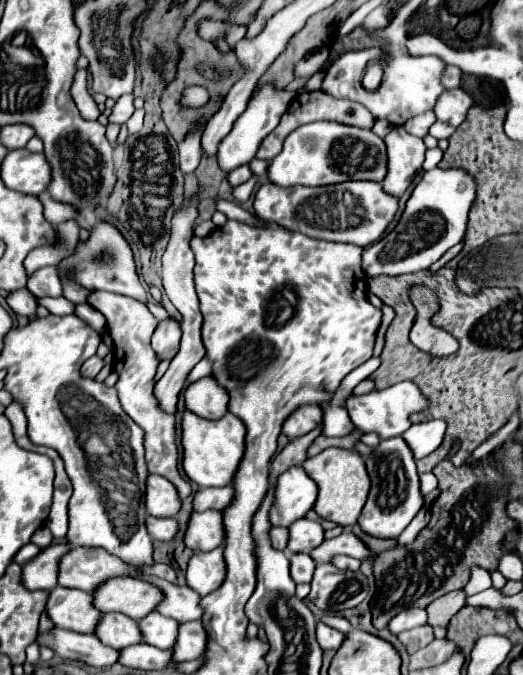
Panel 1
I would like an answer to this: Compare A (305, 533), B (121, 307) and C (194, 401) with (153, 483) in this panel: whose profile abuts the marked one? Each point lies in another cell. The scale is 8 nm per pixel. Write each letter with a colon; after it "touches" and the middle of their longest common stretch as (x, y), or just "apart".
A: apart
B: touches (170, 482)
C: apart

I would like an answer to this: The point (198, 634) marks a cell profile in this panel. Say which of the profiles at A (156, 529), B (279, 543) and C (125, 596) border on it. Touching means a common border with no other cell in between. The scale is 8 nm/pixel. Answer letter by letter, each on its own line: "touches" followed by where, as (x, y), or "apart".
A: apart
B: apart
C: apart

